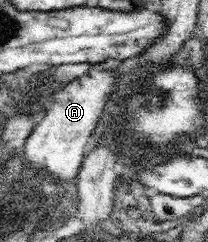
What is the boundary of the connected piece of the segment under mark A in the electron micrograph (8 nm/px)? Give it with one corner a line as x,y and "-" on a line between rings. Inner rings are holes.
114,61
107,65
105,70
97,69
93,64
81,77
76,77
68,82
62,89
57,89
50,107
43,112
44,119
34,127
28,137
24,149
24,159
37,167
46,169
52,178
58,181
71,181
79,173
84,147
88,145
88,139
94,133
96,124
103,111
109,110
106,106
108,96
113,91
116,81
117,64

